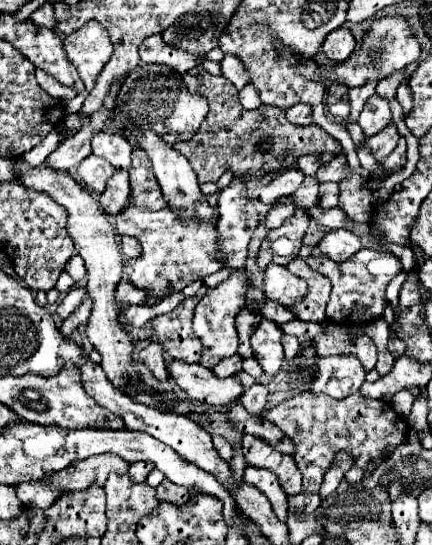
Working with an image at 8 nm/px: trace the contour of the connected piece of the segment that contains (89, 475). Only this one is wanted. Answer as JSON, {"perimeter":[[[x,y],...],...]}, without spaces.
{"perimeter":[[[99,454],[91,456],[87,460],[77,460],[71,466],[67,466],[63,472],[55,472],[51,476],[41,478],[39,482],[51,484],[53,488],[67,488],[67,490],[85,490],[89,484],[103,486],[103,480],[107,480],[109,472],[125,474],[129,462],[123,462],[123,458],[115,454]]]}

